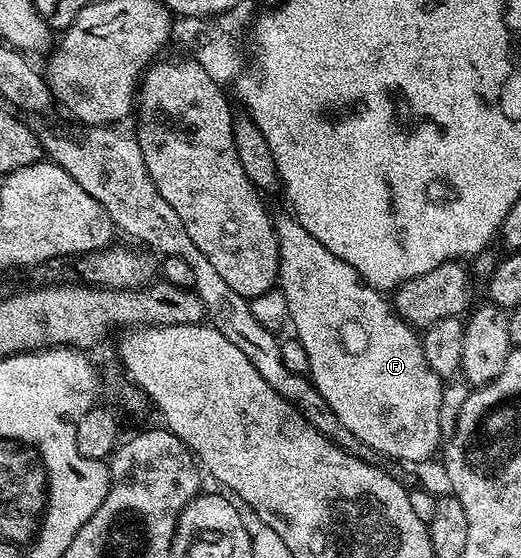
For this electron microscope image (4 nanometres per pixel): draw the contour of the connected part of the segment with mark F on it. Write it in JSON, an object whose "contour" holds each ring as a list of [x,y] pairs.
{"contour":[[[286,214],[276,215],[273,222],[273,230],[276,234],[278,246],[279,290],[286,296],[287,318],[290,323],[293,321],[292,333],[303,344],[303,349],[307,351],[308,377],[311,379],[313,386],[319,392],[319,396],[323,396],[323,400],[331,408],[331,412],[335,412],[338,420],[356,436],[362,447],[370,446],[371,449],[378,450],[379,453],[386,454],[389,458],[402,458],[405,462],[427,461],[436,450],[438,453],[443,442],[443,434],[441,438],[442,379],[435,371],[430,370],[421,351],[421,338],[418,335],[413,335],[416,334],[414,327],[410,326],[408,322],[404,322],[395,313],[382,291],[362,282],[358,274],[354,273],[346,262],[336,258],[327,248],[323,248],[323,244],[319,244],[319,240],[315,240],[315,236],[311,236],[311,232],[307,232],[307,228],[303,228],[303,224],[299,224],[296,217]]]}

